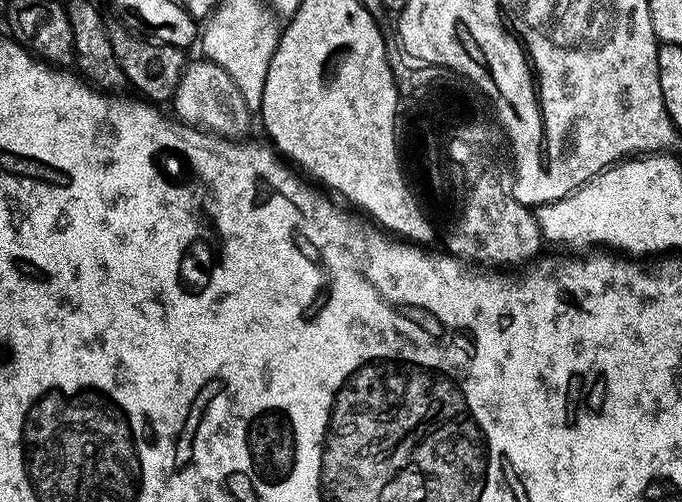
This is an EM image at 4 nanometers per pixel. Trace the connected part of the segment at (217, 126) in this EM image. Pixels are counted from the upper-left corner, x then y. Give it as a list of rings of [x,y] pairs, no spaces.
[[[205,58],[191,61],[185,68],[172,101],[172,108],[175,108],[175,115],[181,123],[210,131],[225,139],[247,139],[254,118],[243,92],[232,76],[224,68]]]

